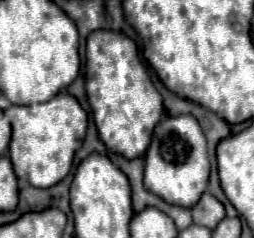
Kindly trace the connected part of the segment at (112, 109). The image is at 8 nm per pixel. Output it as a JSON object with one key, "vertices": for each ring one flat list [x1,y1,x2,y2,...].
{"vertices":[[94,31,88,35,86,43,86,99,92,109,92,119,98,129,98,139,114,153,124,155,126,159,134,159,146,153,152,137,154,125,162,119,162,95,152,85,148,71,138,55,136,43,118,31]]}

